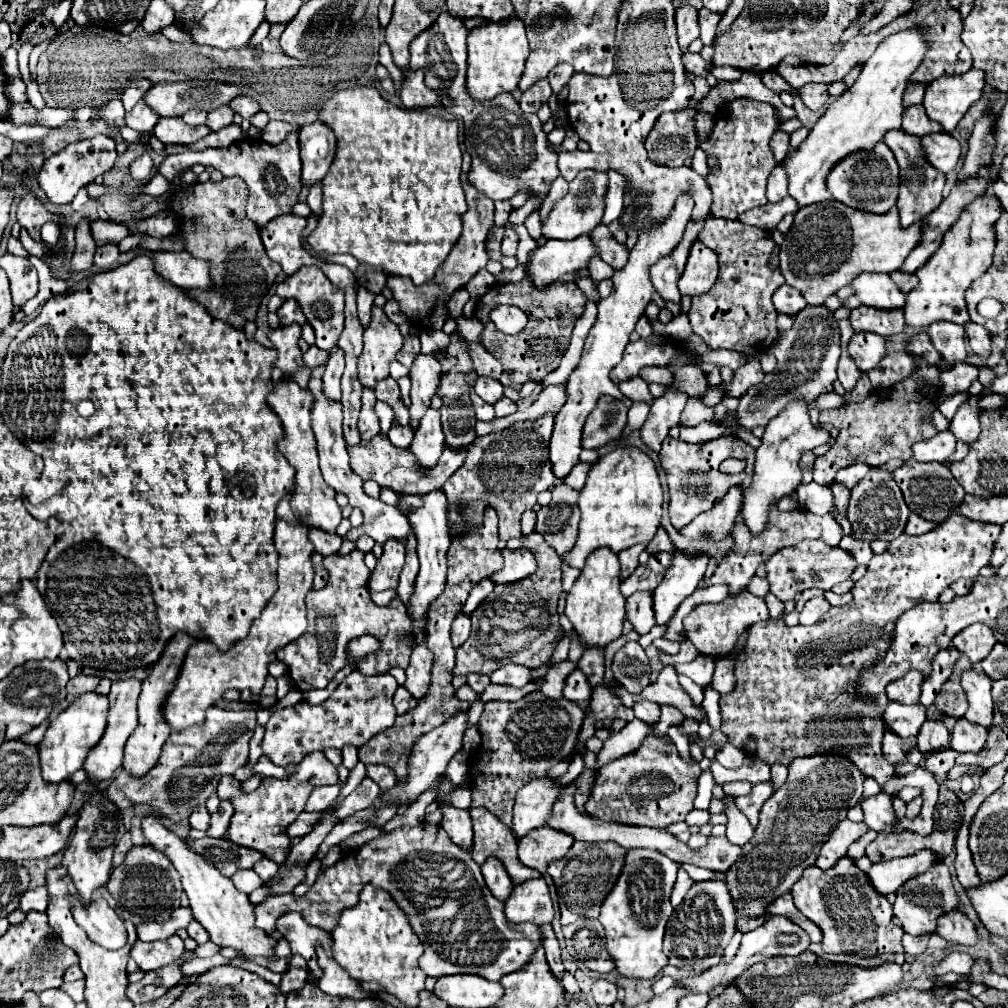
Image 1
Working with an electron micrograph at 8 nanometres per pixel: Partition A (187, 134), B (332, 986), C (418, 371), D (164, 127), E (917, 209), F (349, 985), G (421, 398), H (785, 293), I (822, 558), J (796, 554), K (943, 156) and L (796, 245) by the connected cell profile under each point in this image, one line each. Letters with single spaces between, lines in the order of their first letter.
A D
B F
C G
E
H
I J
K
L

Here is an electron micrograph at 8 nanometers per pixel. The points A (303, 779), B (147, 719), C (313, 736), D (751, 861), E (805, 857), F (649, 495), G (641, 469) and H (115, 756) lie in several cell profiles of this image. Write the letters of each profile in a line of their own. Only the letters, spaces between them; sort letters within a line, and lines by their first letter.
A
B
C
D E
F G
H

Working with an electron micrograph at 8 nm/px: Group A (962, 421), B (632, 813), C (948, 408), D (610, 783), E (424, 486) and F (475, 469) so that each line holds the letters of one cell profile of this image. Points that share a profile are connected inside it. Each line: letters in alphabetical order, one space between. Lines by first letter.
A
B D
C
E
F

